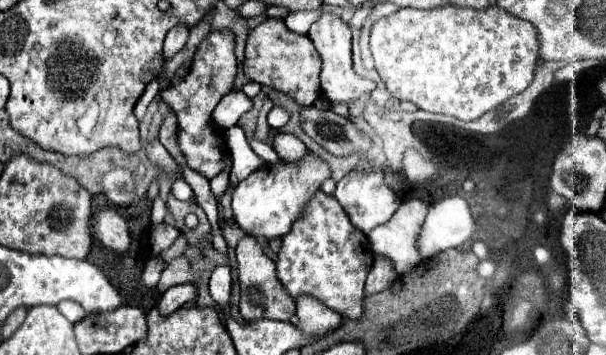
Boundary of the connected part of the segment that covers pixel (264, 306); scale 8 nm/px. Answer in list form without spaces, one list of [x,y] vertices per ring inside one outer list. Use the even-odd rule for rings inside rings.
[[[246,235],[236,245],[236,267],[240,277],[240,315],[244,321],[254,319],[276,319],[276,321],[290,321],[296,311],[296,303],[286,293],[284,285],[276,275],[276,263],[264,253],[262,245]]]

